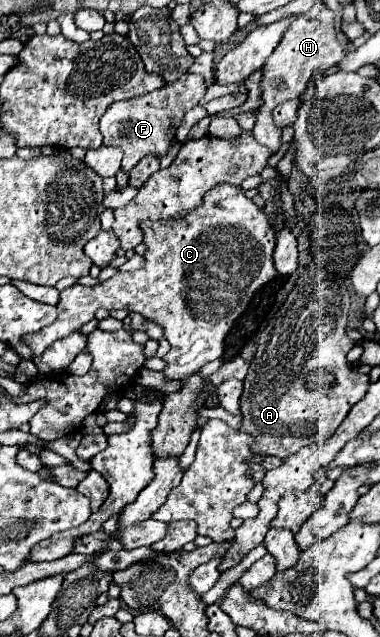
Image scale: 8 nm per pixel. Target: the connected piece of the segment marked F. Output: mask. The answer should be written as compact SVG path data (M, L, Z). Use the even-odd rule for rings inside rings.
M189 73L189 75L183 75L179 81L165 85L157 91L151 91L147 95L113 103L101 117L99 129L103 135L103 145L119 147L125 153L121 171L131 173L131 169L147 155L165 157L179 125L183 123L185 113L193 109L195 105L199 105L205 91L207 87L203 83L203 77Z

